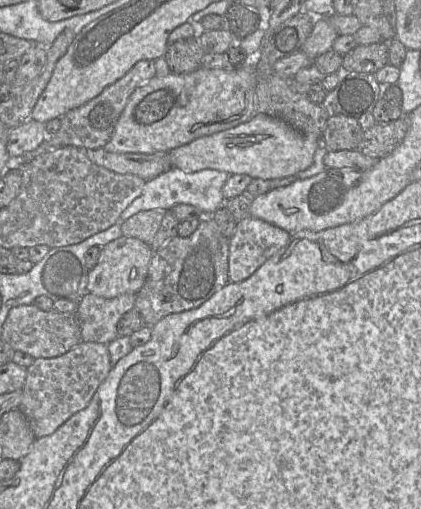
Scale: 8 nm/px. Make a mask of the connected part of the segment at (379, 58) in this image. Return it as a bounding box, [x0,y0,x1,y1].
[342,42,388,74]

